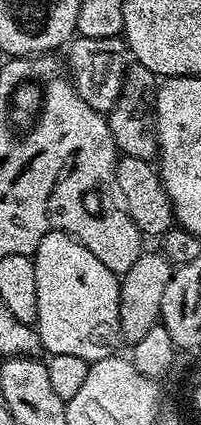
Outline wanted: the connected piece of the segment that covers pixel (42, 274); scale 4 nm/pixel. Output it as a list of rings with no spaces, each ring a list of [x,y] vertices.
[[[49,233],[39,243],[37,252],[32,254],[35,267],[35,287],[39,290],[39,315],[36,331],[41,340],[41,348],[46,354],[79,355],[79,359],[95,362],[118,352],[117,344],[122,344],[119,323],[120,285],[118,274],[112,273],[104,263],[99,263],[83,243],[79,243],[70,233]]]

